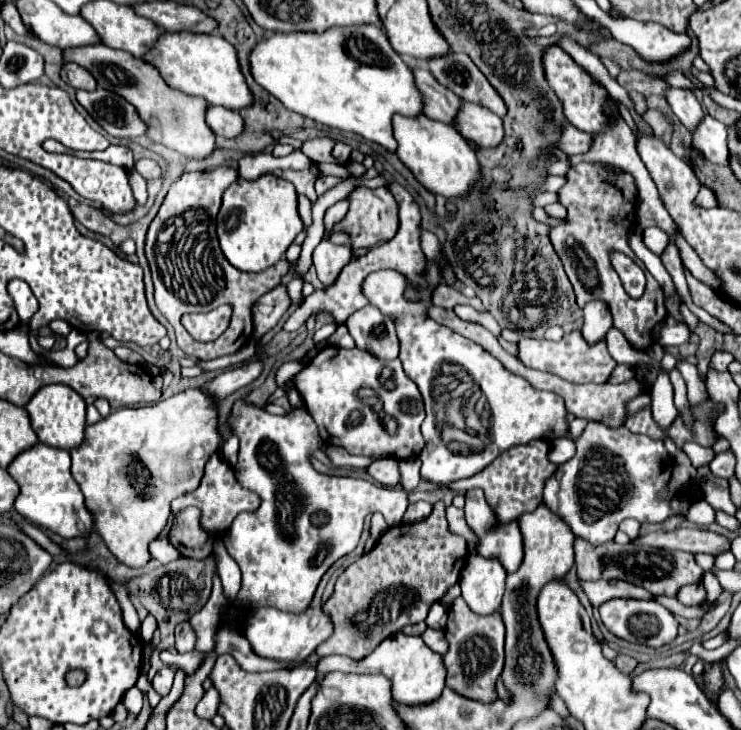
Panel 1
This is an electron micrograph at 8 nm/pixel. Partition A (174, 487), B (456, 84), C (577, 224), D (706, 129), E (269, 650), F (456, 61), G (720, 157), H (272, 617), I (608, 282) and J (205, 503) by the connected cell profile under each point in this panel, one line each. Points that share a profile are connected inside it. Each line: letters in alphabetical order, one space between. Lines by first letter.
A
B F
C I
D G
E H
J

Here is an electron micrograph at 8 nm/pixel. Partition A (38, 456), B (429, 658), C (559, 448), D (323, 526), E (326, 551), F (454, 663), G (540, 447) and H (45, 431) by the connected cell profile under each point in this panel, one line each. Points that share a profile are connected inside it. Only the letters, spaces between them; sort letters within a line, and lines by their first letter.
A
B
C
D E
F
G
H

